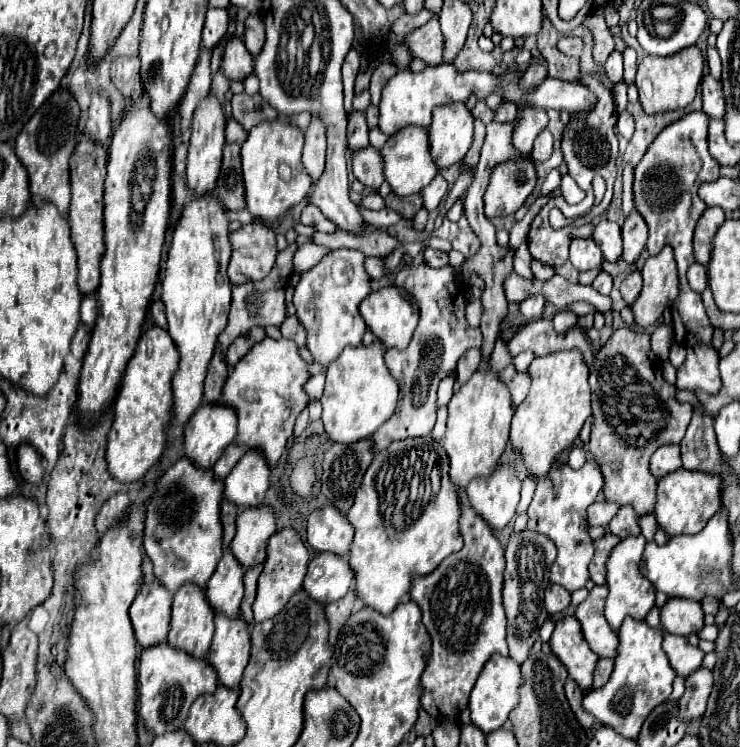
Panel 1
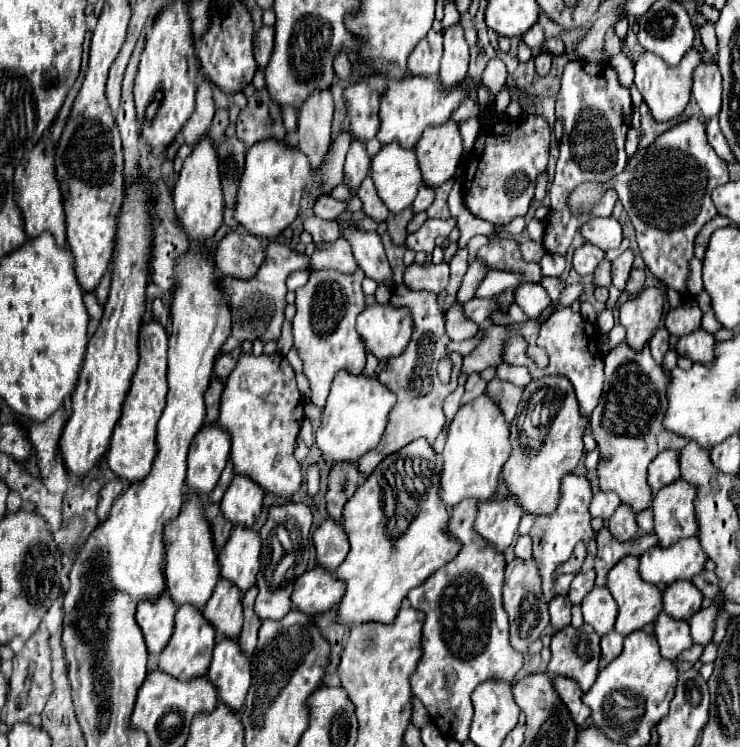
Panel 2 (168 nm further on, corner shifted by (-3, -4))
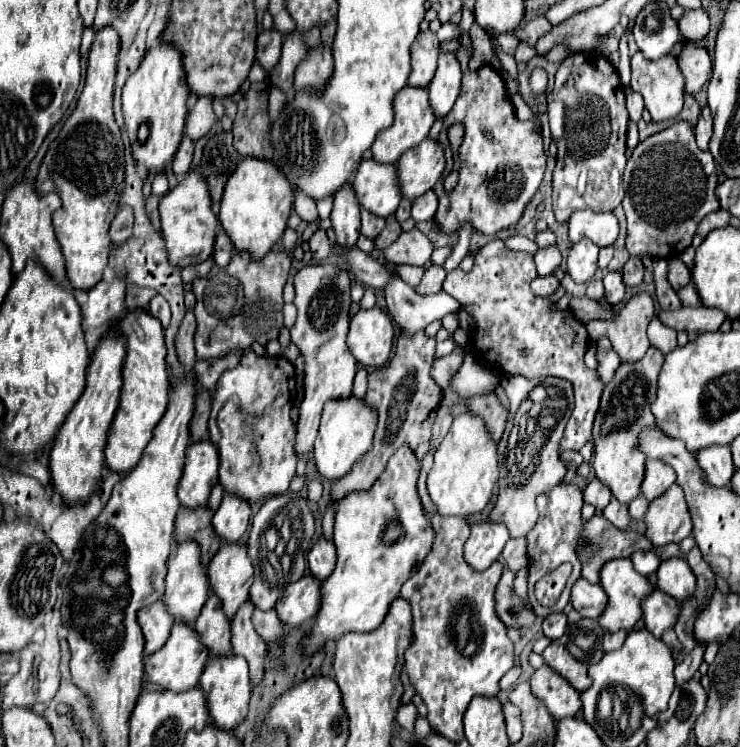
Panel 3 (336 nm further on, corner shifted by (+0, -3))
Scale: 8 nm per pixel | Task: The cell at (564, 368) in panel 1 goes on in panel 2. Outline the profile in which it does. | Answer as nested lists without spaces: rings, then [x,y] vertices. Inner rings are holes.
[[[546,376],[540,380],[532,380],[532,390],[554,390],[560,398],[560,412],[552,418],[552,424],[548,424],[548,436],[544,438],[544,444],[532,452],[532,448],[516,448],[508,462],[504,464],[502,476],[510,488],[510,494],[514,494],[524,508],[524,512],[530,514],[552,514],[556,510],[556,504],[560,502],[560,482],[564,474],[574,472],[578,460],[582,458],[584,444],[582,436],[586,434],[590,420],[580,412],[574,388],[568,378],[564,376]]]

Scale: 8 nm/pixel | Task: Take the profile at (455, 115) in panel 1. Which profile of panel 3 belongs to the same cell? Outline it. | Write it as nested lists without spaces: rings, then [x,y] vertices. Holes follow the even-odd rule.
[[[425,139],[417,147],[405,151],[397,161],[397,181],[403,199],[417,199],[425,191],[433,189],[433,185],[441,179],[445,169],[443,147],[433,141]]]

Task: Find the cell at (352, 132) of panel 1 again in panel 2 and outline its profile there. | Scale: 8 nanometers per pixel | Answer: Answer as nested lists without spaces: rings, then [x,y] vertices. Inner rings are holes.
[[[352,138],[344,164],[344,182],[356,190],[360,182],[368,176],[368,164],[370,164],[370,156],[366,152],[366,142],[360,138]]]

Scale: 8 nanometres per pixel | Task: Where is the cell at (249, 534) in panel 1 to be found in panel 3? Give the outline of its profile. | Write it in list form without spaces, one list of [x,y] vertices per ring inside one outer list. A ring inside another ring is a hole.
[[[223,543],[221,551],[217,551],[217,555],[211,559],[211,563],[207,567],[207,577],[209,577],[209,585],[211,585],[213,593],[223,603],[223,611],[225,611],[227,619],[233,619],[237,609],[249,599],[249,587],[253,583],[253,565],[247,555],[247,549],[239,543]]]

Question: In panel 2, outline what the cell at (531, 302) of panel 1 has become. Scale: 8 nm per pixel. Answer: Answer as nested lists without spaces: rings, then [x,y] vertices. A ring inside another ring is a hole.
[[[522,284],[516,290],[516,304],[530,320],[534,320],[550,306],[550,296],[540,284]]]

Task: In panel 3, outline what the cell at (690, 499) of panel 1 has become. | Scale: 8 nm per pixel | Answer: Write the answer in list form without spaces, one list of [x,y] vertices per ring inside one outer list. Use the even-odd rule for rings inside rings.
[[[675,483],[661,497],[649,503],[649,513],[645,513],[645,537],[651,539],[655,547],[667,543],[681,543],[691,535],[691,515],[681,487]]]

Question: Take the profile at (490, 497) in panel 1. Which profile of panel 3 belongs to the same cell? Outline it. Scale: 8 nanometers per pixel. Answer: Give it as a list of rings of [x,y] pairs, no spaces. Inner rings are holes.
[[[477,523],[471,527],[471,535],[465,543],[465,561],[477,571],[485,571],[493,561],[499,559],[505,543],[509,541],[509,531],[503,523]]]

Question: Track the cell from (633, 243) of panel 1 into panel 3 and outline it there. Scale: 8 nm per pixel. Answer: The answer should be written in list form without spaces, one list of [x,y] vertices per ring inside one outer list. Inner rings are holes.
[[[609,273],[603,279],[605,285],[605,299],[609,305],[619,305],[625,297],[625,283],[621,279],[621,273]]]

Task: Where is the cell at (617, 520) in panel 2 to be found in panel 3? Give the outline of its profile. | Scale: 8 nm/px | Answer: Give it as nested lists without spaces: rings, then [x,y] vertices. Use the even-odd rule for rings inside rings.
[[[611,499],[611,501],[609,501],[609,505],[603,509],[603,515],[605,515],[615,527],[619,527],[619,529],[627,529],[627,527],[629,527],[631,517],[629,517],[627,505],[619,503],[617,499]]]

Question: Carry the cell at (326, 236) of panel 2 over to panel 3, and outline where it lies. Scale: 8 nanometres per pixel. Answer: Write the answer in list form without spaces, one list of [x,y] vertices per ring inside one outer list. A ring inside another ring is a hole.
[[[319,229],[313,233],[311,241],[309,241],[309,247],[311,247],[311,253],[313,253],[313,259],[317,263],[323,263],[329,255],[331,255],[331,241],[327,239],[325,231]]]

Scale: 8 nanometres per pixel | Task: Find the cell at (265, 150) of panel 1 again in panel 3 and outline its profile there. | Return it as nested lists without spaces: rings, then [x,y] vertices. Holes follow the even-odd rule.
[[[247,157],[237,165],[237,171],[225,185],[219,209],[219,223],[229,235],[235,251],[247,251],[251,259],[263,259],[263,255],[269,253],[277,239],[283,235],[291,209],[293,189],[285,175],[271,161]]]

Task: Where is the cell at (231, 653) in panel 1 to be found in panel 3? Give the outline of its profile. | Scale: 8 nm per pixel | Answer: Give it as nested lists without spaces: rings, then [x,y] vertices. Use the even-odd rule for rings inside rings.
[[[237,655],[211,657],[201,675],[201,689],[205,691],[209,715],[217,729],[233,731],[247,717],[251,685],[249,685],[249,667],[247,667],[245,659],[241,659]]]

